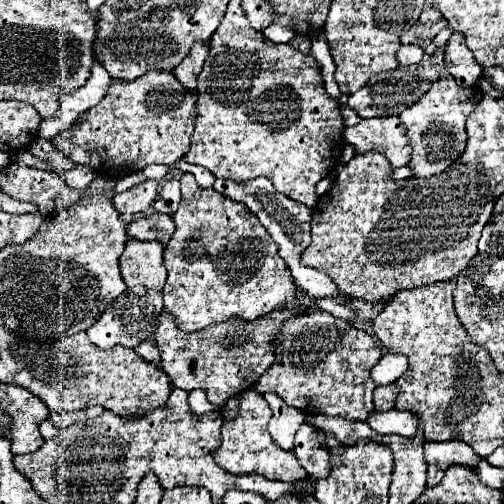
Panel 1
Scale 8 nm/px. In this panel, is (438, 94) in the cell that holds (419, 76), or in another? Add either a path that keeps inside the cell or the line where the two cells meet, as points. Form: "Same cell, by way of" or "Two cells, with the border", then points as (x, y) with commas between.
Two cells, with the border (399, 116), (403, 109), (409, 108), (414, 102), (422, 99), (422, 96), (428, 92), (430, 86), (438, 80), (445, 69)

